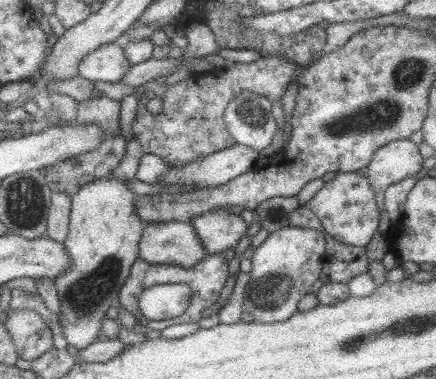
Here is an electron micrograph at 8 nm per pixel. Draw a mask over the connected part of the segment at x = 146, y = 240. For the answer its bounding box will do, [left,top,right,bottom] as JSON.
[137,221,206,268]

